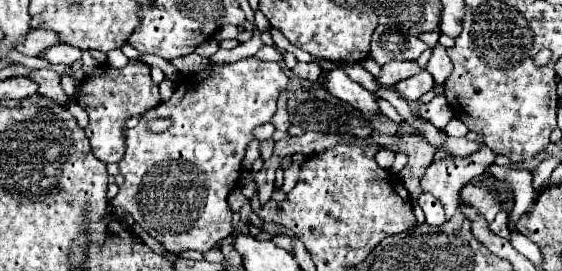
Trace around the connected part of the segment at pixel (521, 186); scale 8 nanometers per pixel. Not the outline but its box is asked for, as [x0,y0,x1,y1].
[487,164,536,222]

